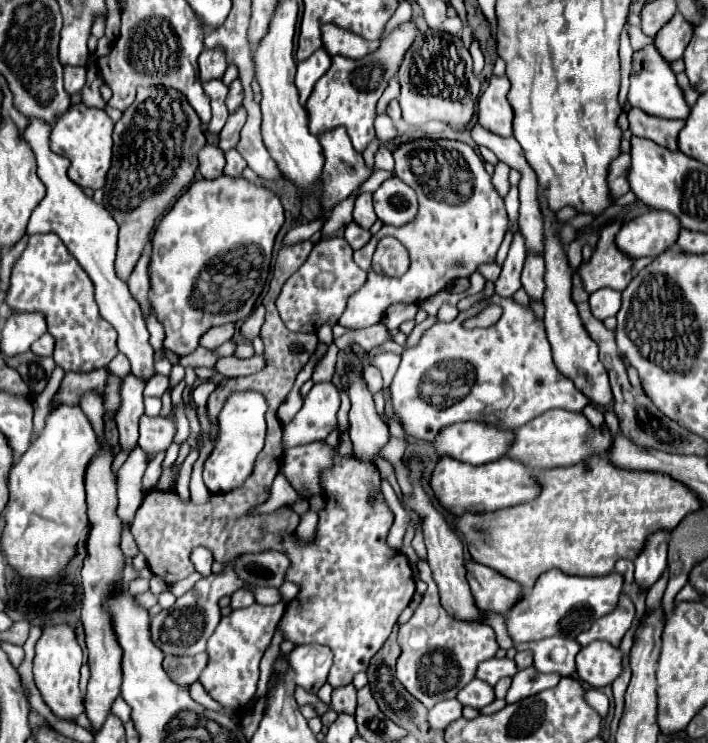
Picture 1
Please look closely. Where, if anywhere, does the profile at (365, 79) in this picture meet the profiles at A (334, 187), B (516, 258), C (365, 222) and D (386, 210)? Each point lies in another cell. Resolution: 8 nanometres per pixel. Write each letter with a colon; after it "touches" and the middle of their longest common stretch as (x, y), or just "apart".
A: touches (347, 134)
B: apart
C: apart
D: apart

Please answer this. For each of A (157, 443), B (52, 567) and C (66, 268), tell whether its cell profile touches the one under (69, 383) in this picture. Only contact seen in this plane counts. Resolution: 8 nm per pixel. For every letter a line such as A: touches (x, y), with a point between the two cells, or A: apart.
A: apart
B: touches (66, 403)
C: touches (86, 371)

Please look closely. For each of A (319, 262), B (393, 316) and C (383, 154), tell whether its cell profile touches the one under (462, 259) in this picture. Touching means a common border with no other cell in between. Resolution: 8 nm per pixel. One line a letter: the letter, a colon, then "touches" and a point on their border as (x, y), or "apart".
A: touches (358, 288)
B: touches (397, 303)
C: touches (394, 160)

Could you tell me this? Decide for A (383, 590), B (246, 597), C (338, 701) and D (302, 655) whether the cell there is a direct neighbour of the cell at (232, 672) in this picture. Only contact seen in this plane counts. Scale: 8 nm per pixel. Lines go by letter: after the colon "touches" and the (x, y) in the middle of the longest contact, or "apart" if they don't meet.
A: touches (282, 616)
B: touches (244, 606)
C: apart
D: apart

